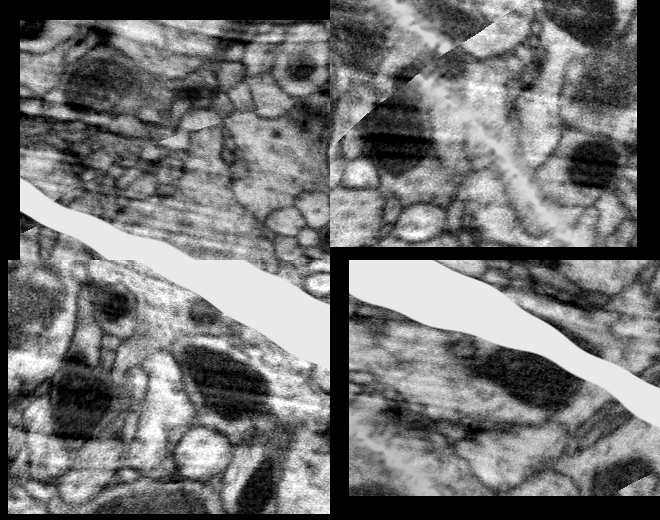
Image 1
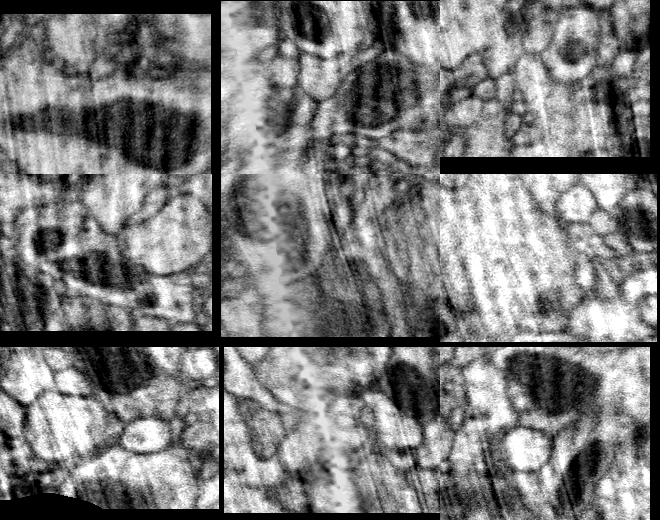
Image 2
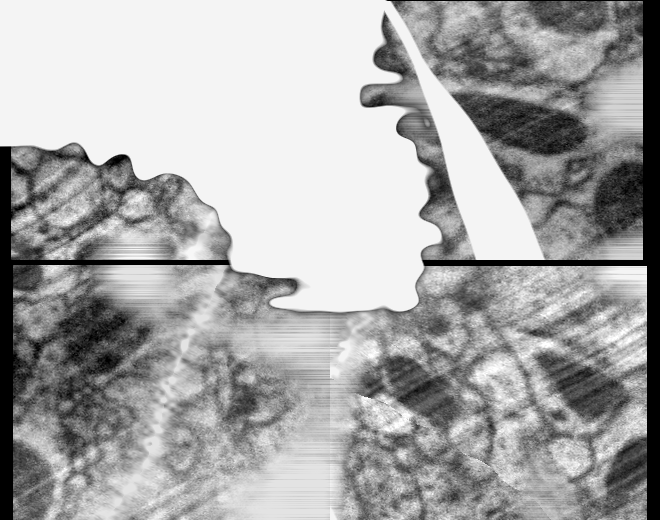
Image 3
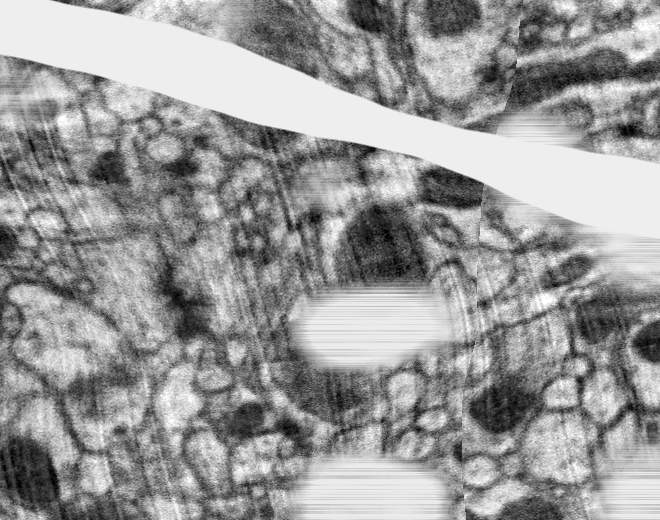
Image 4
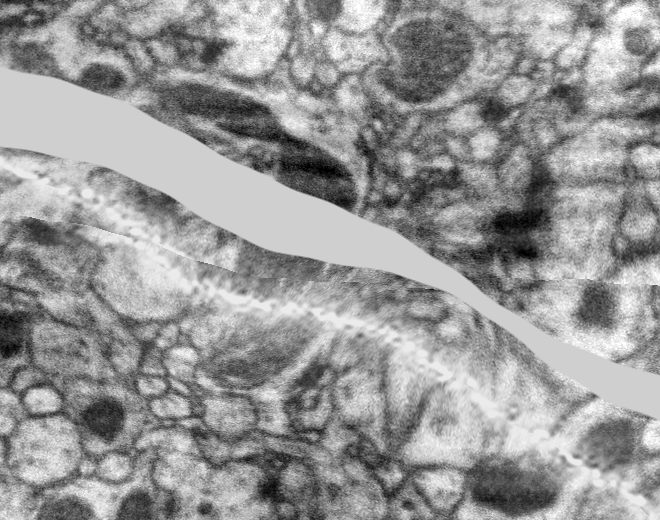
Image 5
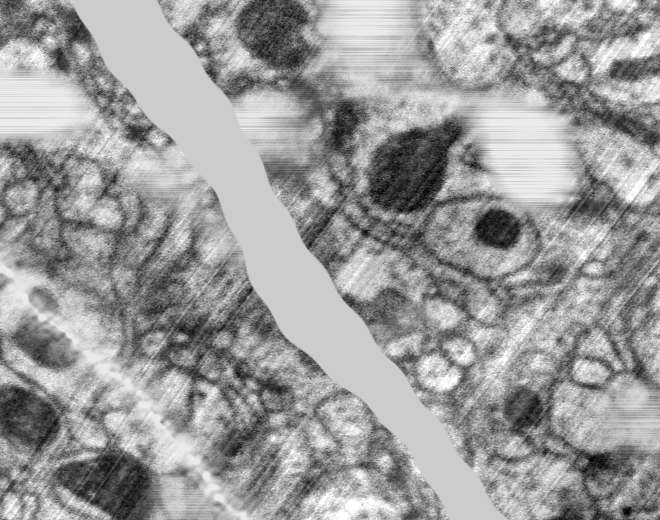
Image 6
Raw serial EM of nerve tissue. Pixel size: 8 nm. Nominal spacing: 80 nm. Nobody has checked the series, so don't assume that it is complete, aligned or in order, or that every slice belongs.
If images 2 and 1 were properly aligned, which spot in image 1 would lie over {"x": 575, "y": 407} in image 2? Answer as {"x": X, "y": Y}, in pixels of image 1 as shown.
{"x": 248, "y": 404}

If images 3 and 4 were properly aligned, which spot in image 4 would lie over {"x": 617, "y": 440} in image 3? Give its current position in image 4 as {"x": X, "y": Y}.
{"x": 54, "y": 458}

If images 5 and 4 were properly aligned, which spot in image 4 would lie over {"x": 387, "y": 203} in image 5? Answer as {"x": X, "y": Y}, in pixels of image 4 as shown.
{"x": 304, "y": 272}

